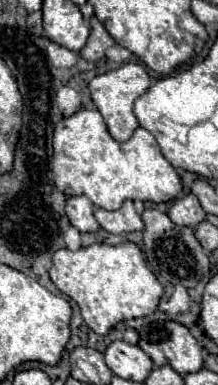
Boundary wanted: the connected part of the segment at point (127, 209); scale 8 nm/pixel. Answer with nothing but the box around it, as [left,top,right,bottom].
[95,200,143,234]

